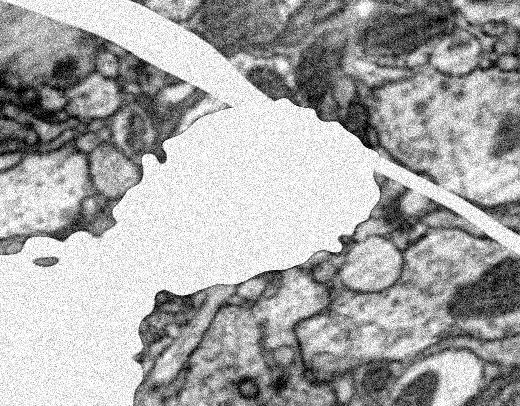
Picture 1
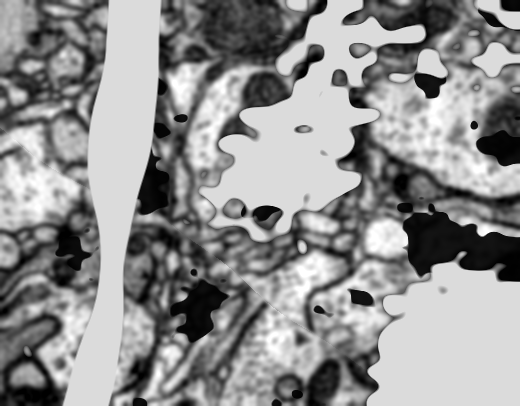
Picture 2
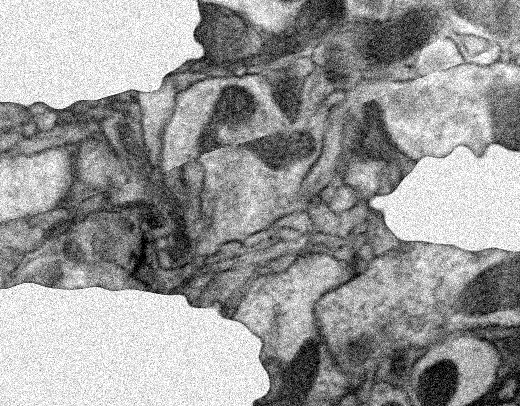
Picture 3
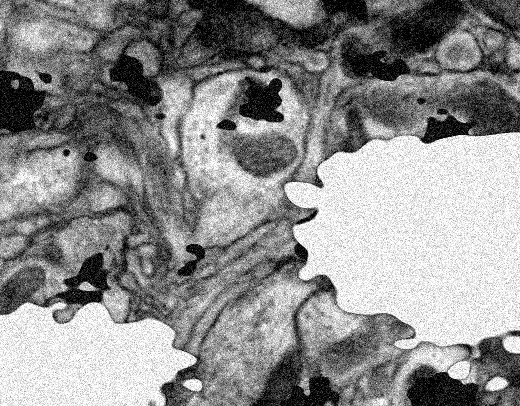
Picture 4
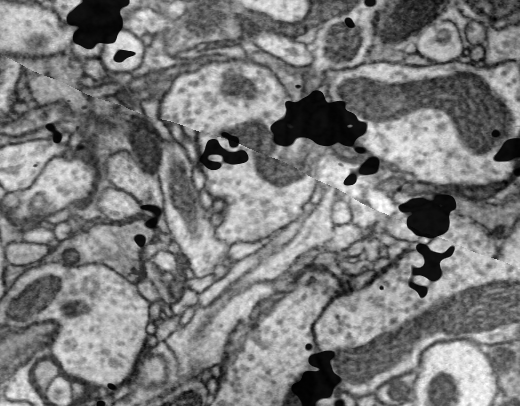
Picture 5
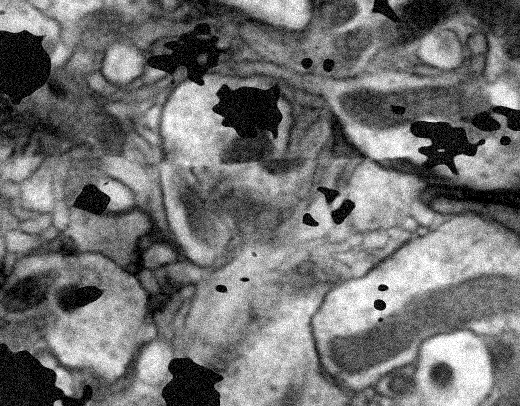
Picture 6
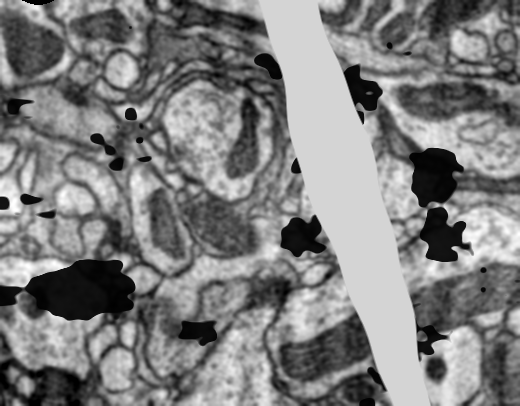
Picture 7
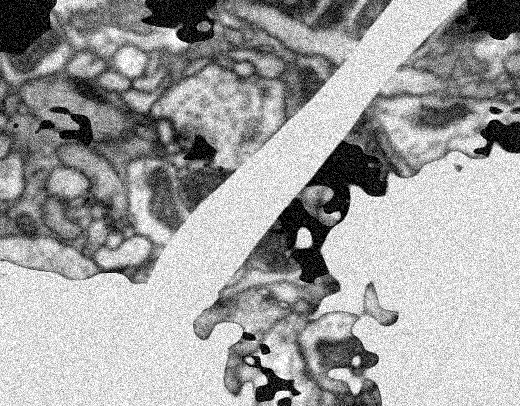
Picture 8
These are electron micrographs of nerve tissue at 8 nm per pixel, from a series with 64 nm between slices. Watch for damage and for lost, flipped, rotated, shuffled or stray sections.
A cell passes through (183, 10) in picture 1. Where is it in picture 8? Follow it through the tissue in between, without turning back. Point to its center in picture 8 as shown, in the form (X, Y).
(86, 66)

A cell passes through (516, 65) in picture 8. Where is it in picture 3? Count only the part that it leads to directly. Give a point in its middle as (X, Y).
(475, 46)

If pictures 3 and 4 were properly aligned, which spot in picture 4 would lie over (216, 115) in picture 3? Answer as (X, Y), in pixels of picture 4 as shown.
(234, 108)

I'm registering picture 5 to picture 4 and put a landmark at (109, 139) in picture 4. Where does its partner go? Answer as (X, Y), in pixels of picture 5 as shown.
(128, 147)

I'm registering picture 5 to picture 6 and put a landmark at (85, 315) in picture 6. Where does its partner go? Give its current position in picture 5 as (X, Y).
(86, 324)

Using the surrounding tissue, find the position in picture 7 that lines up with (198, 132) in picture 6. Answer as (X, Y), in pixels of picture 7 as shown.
(198, 136)

